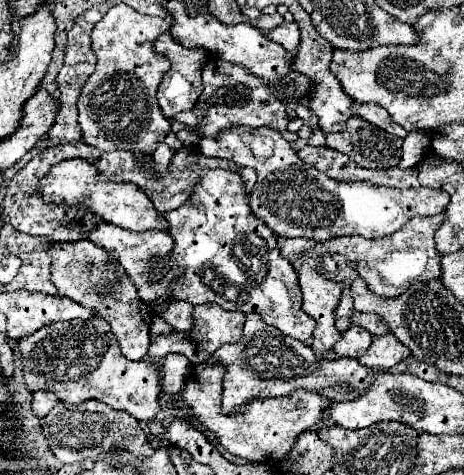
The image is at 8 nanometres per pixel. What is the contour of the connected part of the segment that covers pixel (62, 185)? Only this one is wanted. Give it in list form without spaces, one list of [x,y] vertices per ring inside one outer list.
[[[71,159],[55,165],[55,169],[51,169],[51,173],[43,179],[43,199],[65,205],[87,205],[105,221],[133,233],[145,233],[147,229],[167,231],[165,217],[153,207],[151,199],[137,185],[131,183],[119,185],[115,181],[103,181],[95,173],[95,167],[87,165],[87,161]]]

